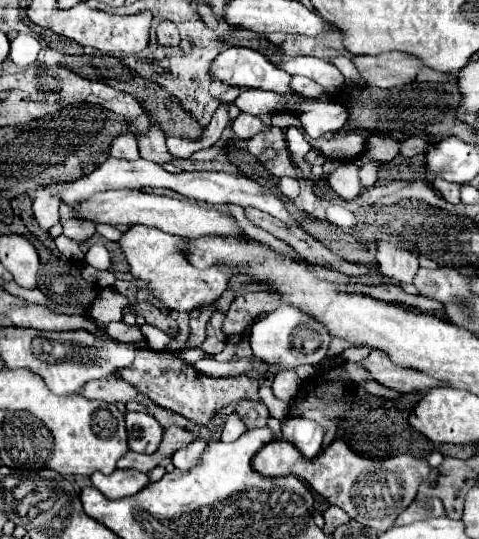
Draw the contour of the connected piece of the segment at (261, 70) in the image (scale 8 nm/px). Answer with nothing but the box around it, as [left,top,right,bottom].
[210,47,290,95]

